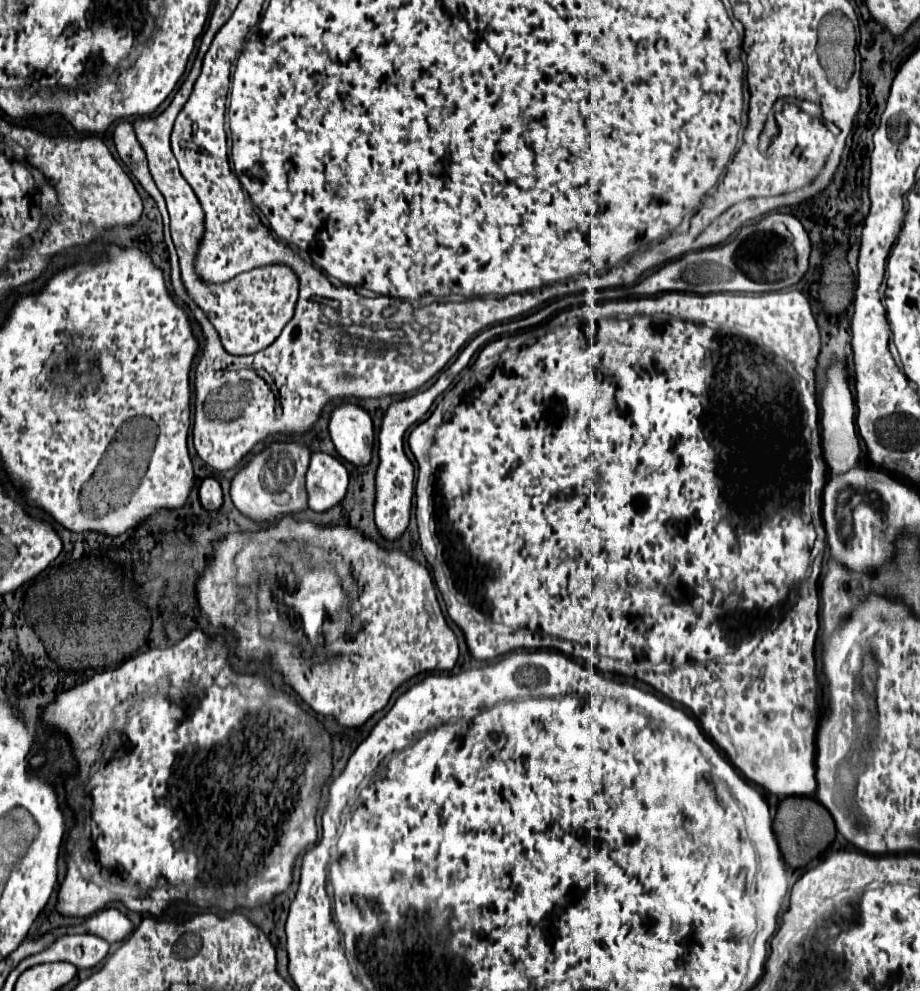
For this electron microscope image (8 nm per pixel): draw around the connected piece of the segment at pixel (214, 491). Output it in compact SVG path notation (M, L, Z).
M204 478L200 486L200 504L204 510L218 510L222 506L222 488L218 480Z

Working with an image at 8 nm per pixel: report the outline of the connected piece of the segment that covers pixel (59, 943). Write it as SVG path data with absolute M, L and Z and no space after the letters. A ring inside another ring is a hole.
M62 936L48 948L48 962L70 962L78 970L90 970L108 956L110 944L98 936Z

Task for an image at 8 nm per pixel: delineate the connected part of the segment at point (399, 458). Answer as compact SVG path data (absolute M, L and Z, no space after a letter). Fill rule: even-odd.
M550 304L550 306L546 306L546 308L542 308L542 310L534 312L534 314L530 314L530 316L526 316L526 318L512 320L512 322L506 322L506 324L496 324L496 326L492 326L492 328L482 330L482 334L478 334L478 336L460 352L460 356L456 358L456 362L454 362L448 370L444 370L444 372L438 376L438 380L436 380L430 388L426 388L426 390L422 390L422 392L416 392L416 394L410 396L410 398L396 400L394 404L390 404L390 408L388 408L386 414L384 414L382 430L380 430L380 436L378 436L380 466L378 466L378 472L376 472L376 526L378 526L378 532L380 532L386 540L396 542L396 540L404 534L404 530L408 528L408 522L410 522L412 496L414 496L414 466L412 466L412 462L408 460L408 456L404 454L404 434L406 434L406 430L408 430L412 424L416 424L418 420L424 418L424 414L430 410L430 406L432 406L432 402L436 400L436 396L442 394L442 392L452 384L452 380L460 374L462 368L466 368L466 364L470 362L470 358L474 356L474 352L476 352L480 346L484 346L484 344L486 344L488 340L492 340L492 338L498 338L498 336L504 336L504 334L512 334L512 332L516 332L516 330L520 330L520 328L534 326L534 324L538 324L538 322L550 318L550 316L556 314L556 312L558 312L556 304Z

